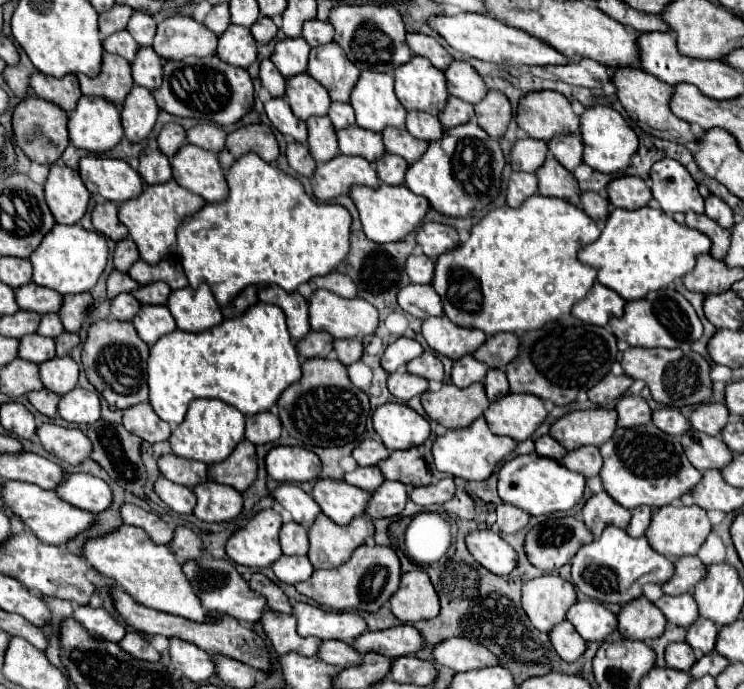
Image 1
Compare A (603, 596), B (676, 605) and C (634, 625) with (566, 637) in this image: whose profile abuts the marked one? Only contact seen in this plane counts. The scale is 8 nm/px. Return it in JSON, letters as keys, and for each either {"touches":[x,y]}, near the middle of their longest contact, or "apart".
{"A":"apart","B":"apart","C":"apart"}

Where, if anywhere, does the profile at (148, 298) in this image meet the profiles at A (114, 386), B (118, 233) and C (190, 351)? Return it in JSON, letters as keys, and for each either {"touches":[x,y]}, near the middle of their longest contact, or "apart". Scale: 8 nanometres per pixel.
{"A":"apart","B":"apart","C":"apart"}

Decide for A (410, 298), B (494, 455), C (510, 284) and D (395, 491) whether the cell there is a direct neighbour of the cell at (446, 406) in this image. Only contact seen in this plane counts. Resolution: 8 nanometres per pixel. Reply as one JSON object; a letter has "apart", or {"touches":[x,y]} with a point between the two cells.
{"A":"apart","B":{"touches":[465,426]},"C":"apart","D":"apart"}

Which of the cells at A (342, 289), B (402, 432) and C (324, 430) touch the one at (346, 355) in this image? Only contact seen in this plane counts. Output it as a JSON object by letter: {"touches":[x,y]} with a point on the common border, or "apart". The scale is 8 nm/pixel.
{"A":"apart","B":"apart","C":{"touches":[339,360]}}

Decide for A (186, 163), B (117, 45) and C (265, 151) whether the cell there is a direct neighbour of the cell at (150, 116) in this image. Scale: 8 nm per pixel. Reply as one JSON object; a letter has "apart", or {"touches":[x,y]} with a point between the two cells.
{"A":"apart","B":"apart","C":"apart"}

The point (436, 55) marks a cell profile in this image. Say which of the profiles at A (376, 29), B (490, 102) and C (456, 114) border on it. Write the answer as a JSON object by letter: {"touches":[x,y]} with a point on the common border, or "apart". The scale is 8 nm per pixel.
{"A":{"touches":[408,45]},"B":"apart","C":"apart"}

